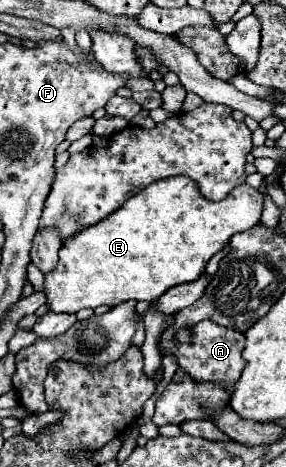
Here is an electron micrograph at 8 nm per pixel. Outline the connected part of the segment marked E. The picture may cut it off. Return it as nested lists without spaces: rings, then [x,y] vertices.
[[[189,177],[155,181],[129,197],[109,219],[85,227],[73,239],[63,239],[57,267],[45,273],[47,307],[55,313],[77,313],[83,307],[115,307],[129,299],[153,303],[169,287],[195,281],[211,255],[235,233],[259,223],[261,209],[261,191],[247,185],[215,203],[205,199]]]

